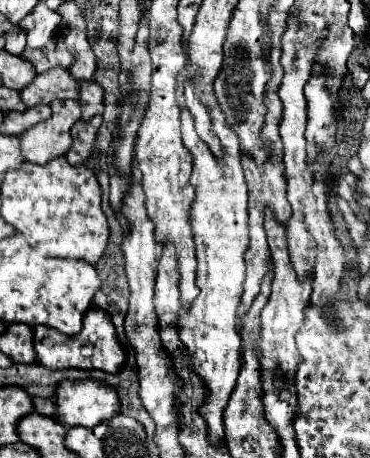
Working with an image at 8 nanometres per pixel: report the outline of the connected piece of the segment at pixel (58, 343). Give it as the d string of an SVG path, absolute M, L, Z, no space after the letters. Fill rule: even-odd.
M88 311L78 335L66 337L56 329L42 327L34 333L34 347L38 361L50 369L102 369L106 373L118 373L126 361L126 351L118 343L116 329L104 311Z

